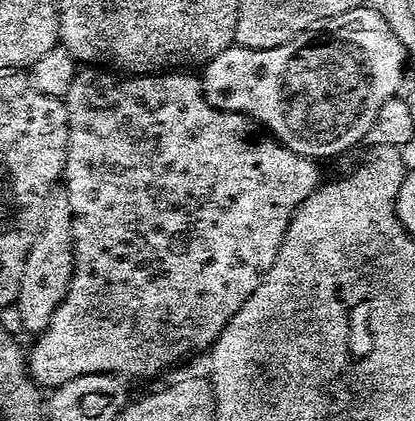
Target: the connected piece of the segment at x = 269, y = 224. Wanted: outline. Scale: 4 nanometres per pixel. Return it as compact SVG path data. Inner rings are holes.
M79 68L79 71L74 71L65 95L69 140L63 178L73 212L75 267L65 300L57 312L53 312L49 325L32 341L35 343L31 346L31 354L29 350L25 358L31 377L40 387L54 388L86 374L117 374L124 380L155 378L174 362L181 361L186 354L194 350L206 351L214 346L225 324L229 324L241 304L253 296L259 282L267 274L279 251L287 225L295 215L295 207L300 206L320 185L321 177L315 167L318 165L312 159L285 148L274 138L260 132L247 115L213 108L213 104L205 100L202 81L191 74L194 73L156 72L128 76L103 68Z

